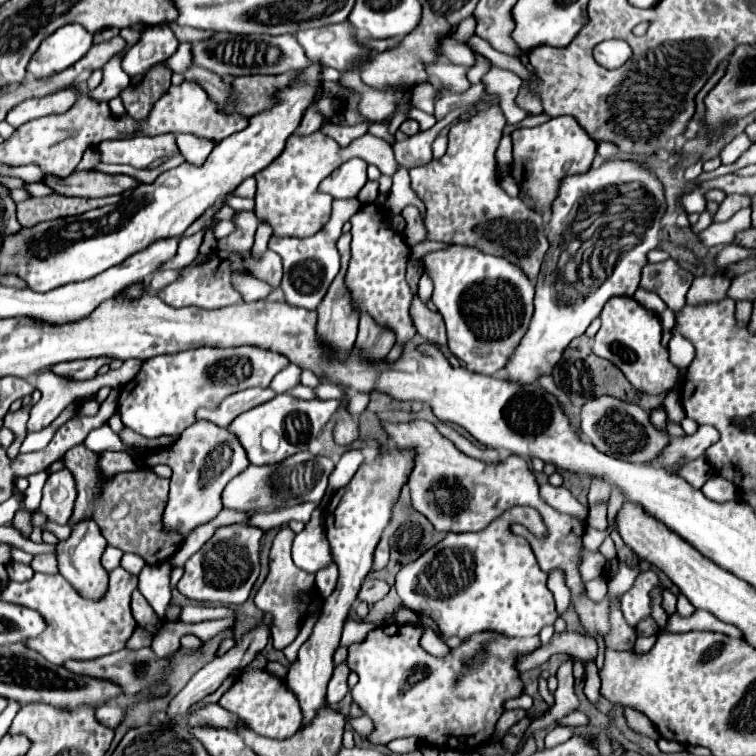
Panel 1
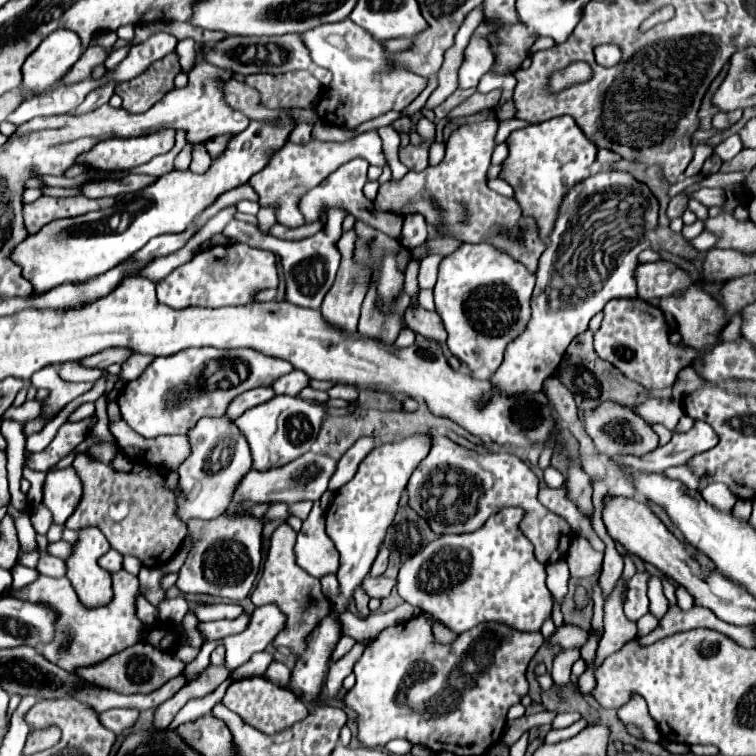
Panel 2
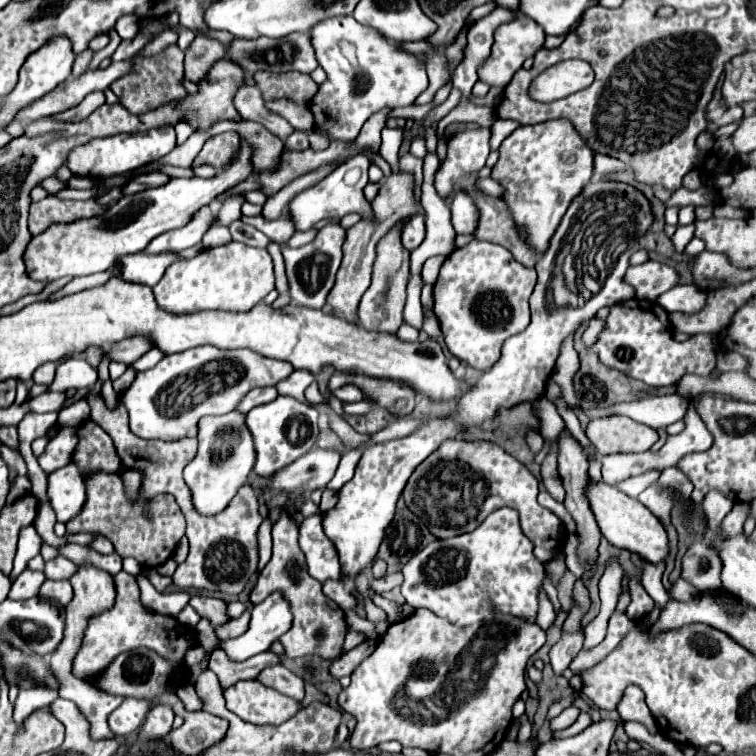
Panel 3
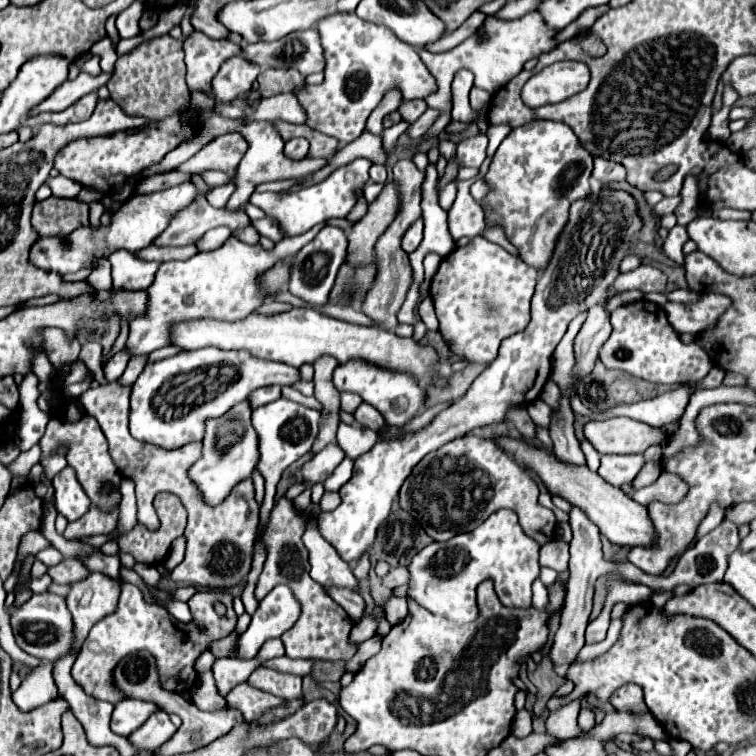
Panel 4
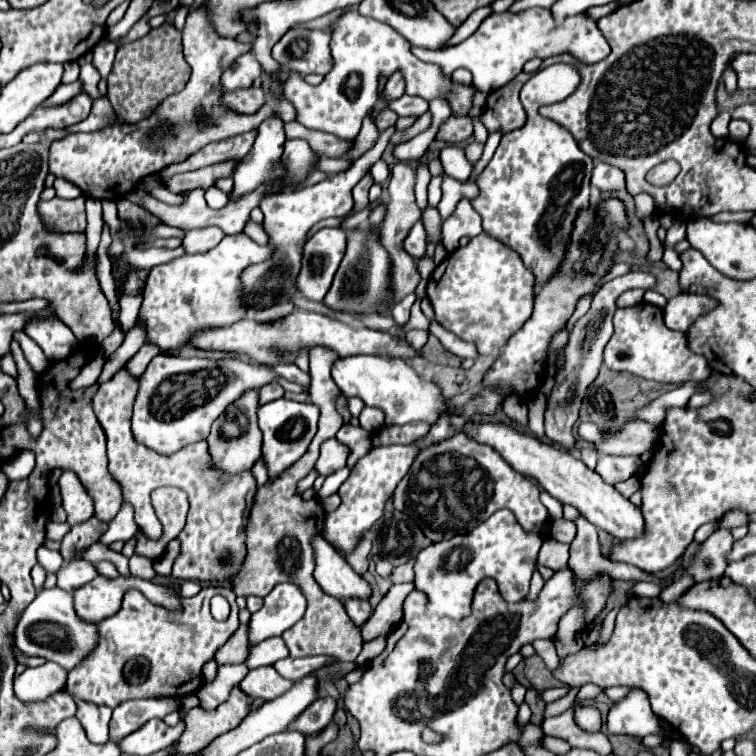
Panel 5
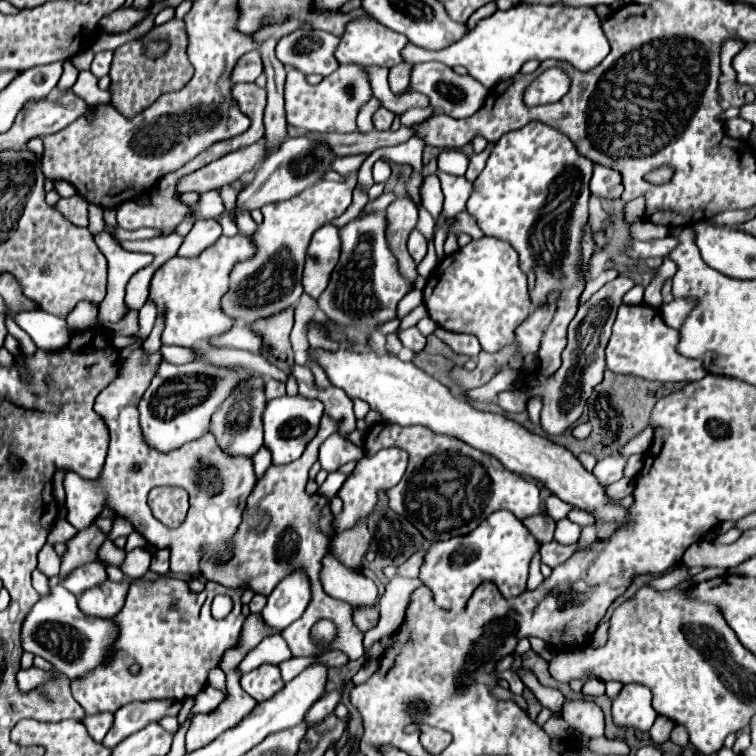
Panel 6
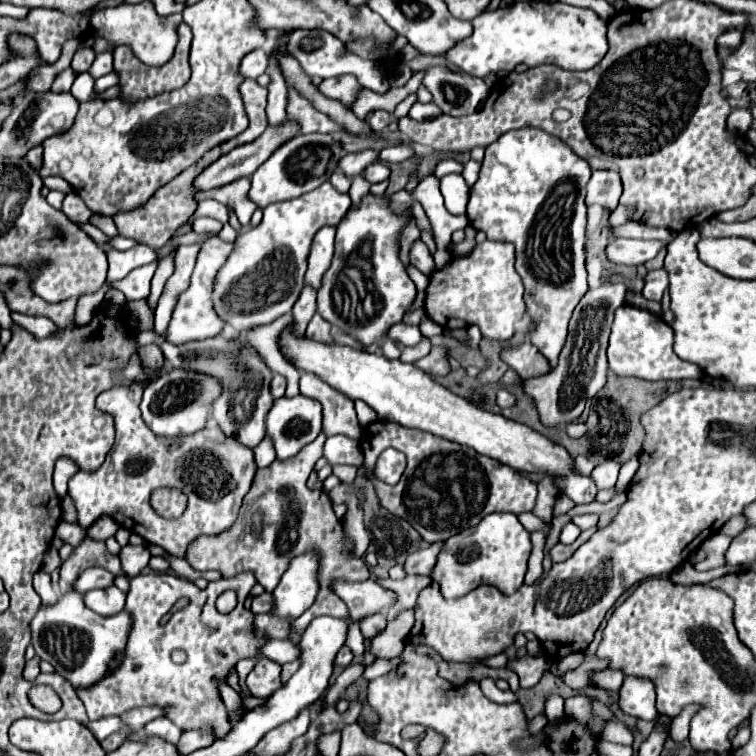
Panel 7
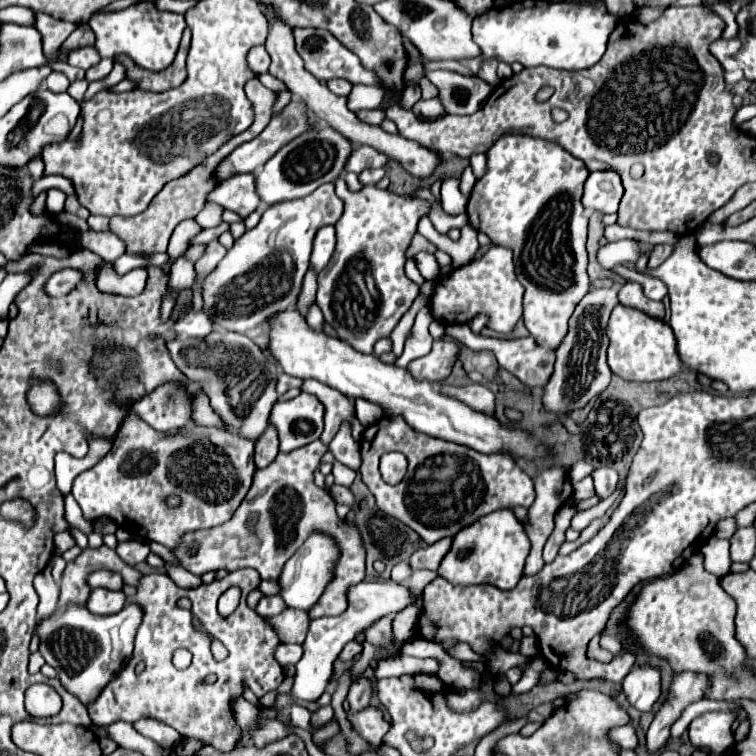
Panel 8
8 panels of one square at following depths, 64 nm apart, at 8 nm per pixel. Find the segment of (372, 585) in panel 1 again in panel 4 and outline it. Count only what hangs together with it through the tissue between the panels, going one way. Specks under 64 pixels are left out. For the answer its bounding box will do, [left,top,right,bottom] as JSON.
[382,566,410,588]

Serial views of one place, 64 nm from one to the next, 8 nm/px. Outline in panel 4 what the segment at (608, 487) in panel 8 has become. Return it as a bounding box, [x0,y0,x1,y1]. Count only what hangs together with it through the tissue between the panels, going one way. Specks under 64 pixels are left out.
[598,454,644,486]

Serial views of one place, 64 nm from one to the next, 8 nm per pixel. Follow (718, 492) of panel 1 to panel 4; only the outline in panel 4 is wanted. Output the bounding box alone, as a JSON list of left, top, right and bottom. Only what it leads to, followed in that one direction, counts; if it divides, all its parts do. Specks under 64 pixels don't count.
[696,506,724,540]

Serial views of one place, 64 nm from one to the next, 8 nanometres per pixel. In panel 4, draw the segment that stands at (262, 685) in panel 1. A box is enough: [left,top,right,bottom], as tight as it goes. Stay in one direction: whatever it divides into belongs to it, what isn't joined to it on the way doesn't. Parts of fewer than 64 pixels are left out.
[226,682,284,722]

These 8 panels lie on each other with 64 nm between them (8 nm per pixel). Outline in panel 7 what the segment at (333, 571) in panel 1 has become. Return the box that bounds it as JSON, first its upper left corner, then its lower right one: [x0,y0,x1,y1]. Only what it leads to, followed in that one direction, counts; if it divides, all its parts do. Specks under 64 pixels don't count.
[360,612,386,640]

